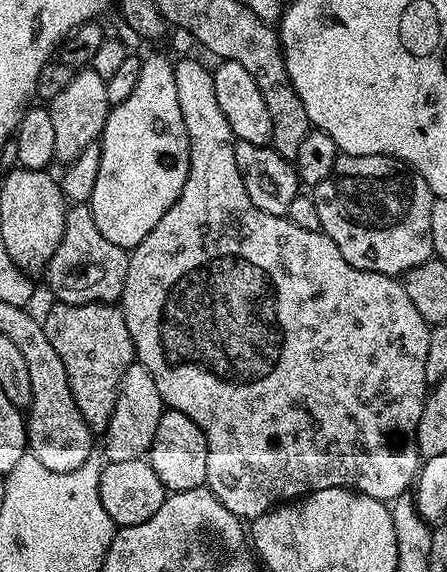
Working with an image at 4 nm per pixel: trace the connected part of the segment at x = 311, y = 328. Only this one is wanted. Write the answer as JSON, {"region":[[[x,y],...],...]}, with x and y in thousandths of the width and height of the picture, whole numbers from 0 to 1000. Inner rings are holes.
{"region":[[[414,98],[391,114],[391,154],[396,154],[400,166],[400,196],[409,196],[409,217],[418,224],[418,238],[423,240],[423,306],[418,308],[418,322],[409,322],[409,336],[400,336],[400,350],[391,350],[391,357],[383,357],[383,364],[369,372],[365,385],[356,385],[356,392],[347,392],[347,399],[329,409],[322,420],[291,439],[284,488],[277,491],[277,507],[266,523],[271,544],[284,565],[284,577],[293,584],[304,631],[318,633],[329,643],[329,650],[338,650],[338,657],[347,657],[347,678],[356,678],[356,692],[371,712],[380,717],[409,720],[409,727],[427,727],[427,734],[436,734],[436,741],[445,741],[454,762],[463,762],[463,839],[459,848],[477,858],[477,865],[492,874],[499,888],[508,888],[508,895],[517,895],[526,904],[541,909],[564,909],[577,906],[582,899],[593,899],[622,881],[635,881],[680,865],[700,864],[707,857],[749,853],[752,850],[770,850],[799,858],[801,864],[819,864],[864,881],[877,879],[913,858],[906,857],[913,850],[917,855],[931,844],[933,825],[942,820],[946,806],[940,790],[933,787],[933,743],[937,741],[937,727],[946,727],[946,713],[955,694],[951,652],[955,650],[955,615],[960,614],[964,570],[937,549],[935,540],[919,528],[919,519],[906,509],[904,498],[881,481],[821,476],[794,469],[785,462],[776,462],[776,455],[767,455],[767,441],[758,441],[758,434],[749,434],[749,427],[716,402],[667,399],[662,392],[651,392],[644,378],[633,381],[606,378],[597,371],[579,371],[579,364],[570,364],[570,357],[562,357],[562,343],[553,343],[553,329],[544,329],[544,308],[535,308],[535,287],[526,287],[530,248],[517,231],[517,217],[508,217],[508,203],[499,203],[497,192],[490,191],[490,175],[481,175],[481,140],[477,138],[474,121],[465,114],[459,117],[454,110],[438,108],[436,103],[438,100],[432,98]]]}

